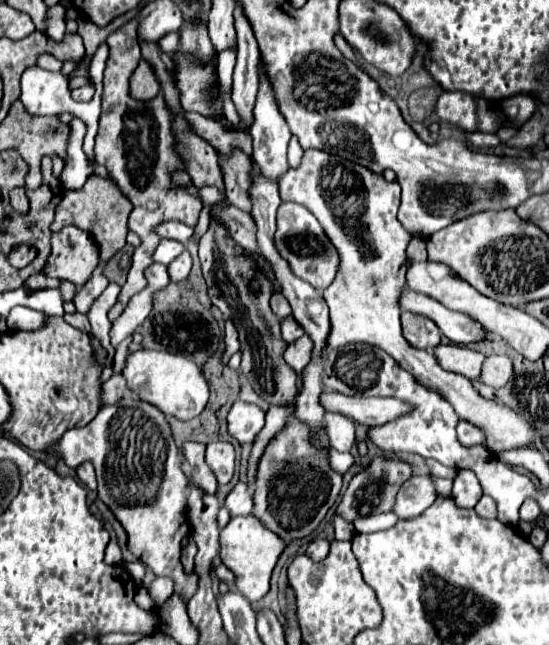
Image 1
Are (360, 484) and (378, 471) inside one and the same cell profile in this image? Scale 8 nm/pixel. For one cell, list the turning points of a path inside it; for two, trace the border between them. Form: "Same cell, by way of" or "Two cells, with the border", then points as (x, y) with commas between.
Same cell, by way of (369, 481)

